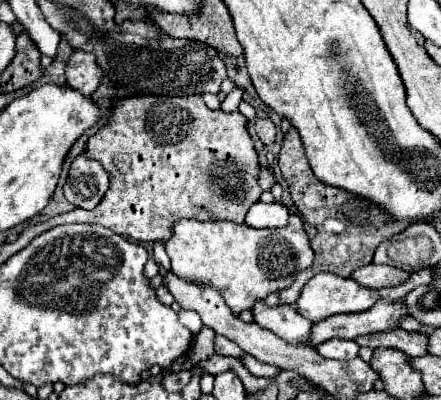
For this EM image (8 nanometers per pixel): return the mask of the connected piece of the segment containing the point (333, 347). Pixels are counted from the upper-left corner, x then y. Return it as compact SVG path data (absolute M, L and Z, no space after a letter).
M333 338L315 348L323 358L333 358L333 360L353 360L357 358L359 344L355 340L341 340Z

